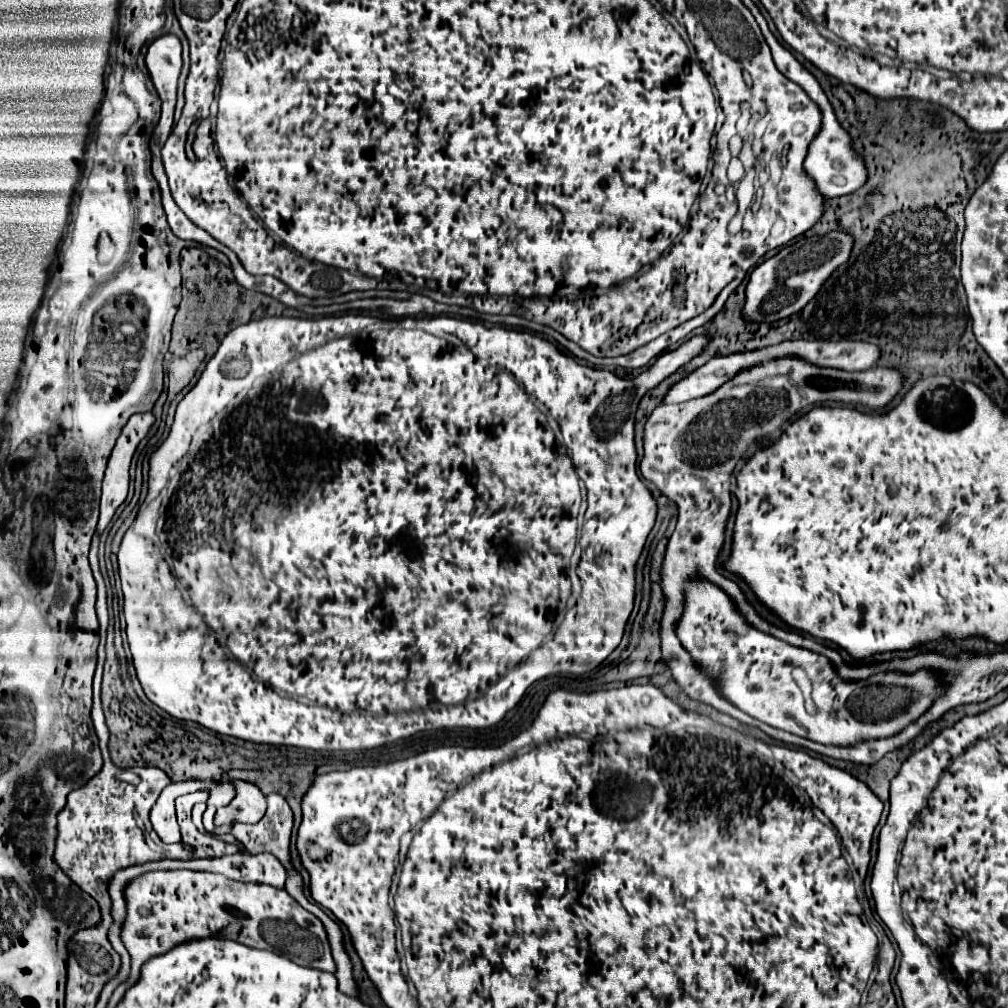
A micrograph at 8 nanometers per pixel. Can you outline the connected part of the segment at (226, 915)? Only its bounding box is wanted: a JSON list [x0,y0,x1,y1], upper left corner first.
[122,871,336,987]

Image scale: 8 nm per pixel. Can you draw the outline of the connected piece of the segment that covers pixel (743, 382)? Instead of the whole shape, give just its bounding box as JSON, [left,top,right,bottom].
[640,357,902,617]

